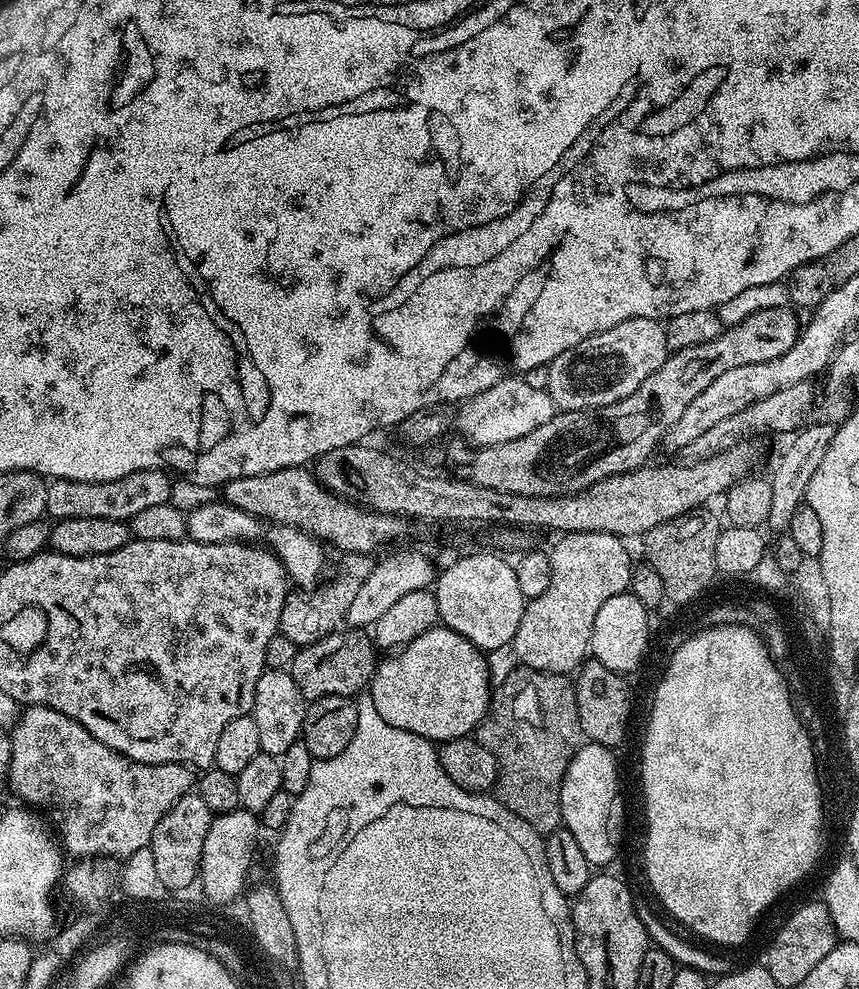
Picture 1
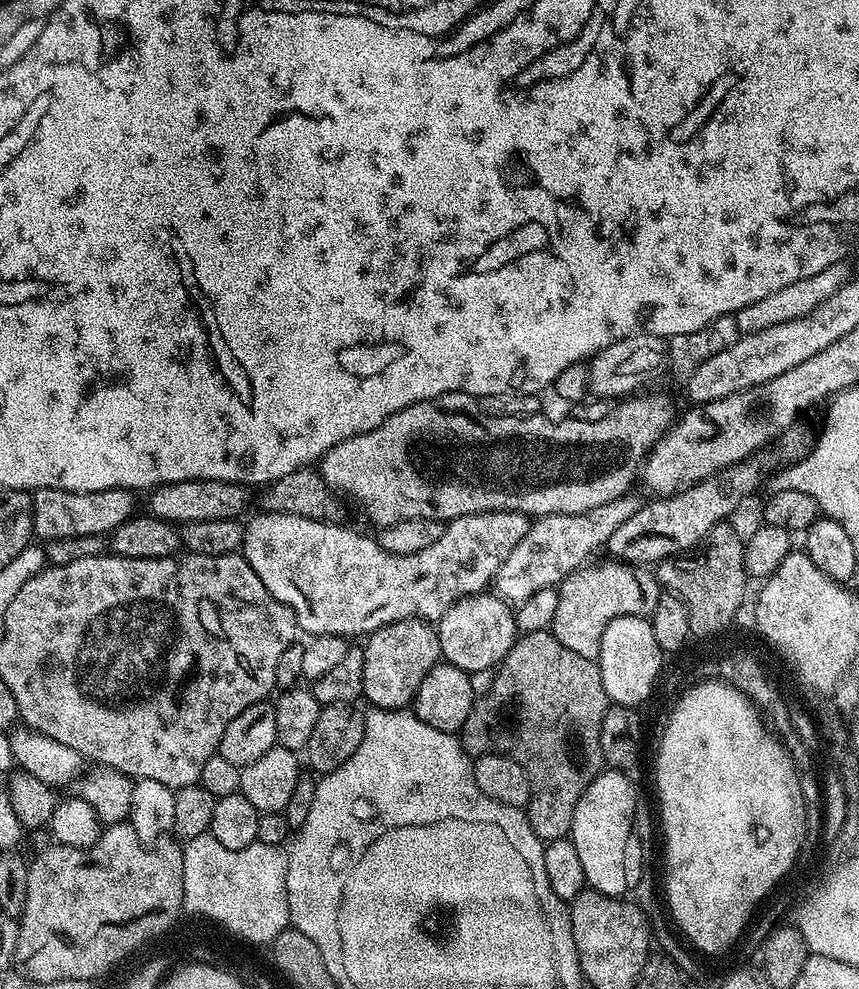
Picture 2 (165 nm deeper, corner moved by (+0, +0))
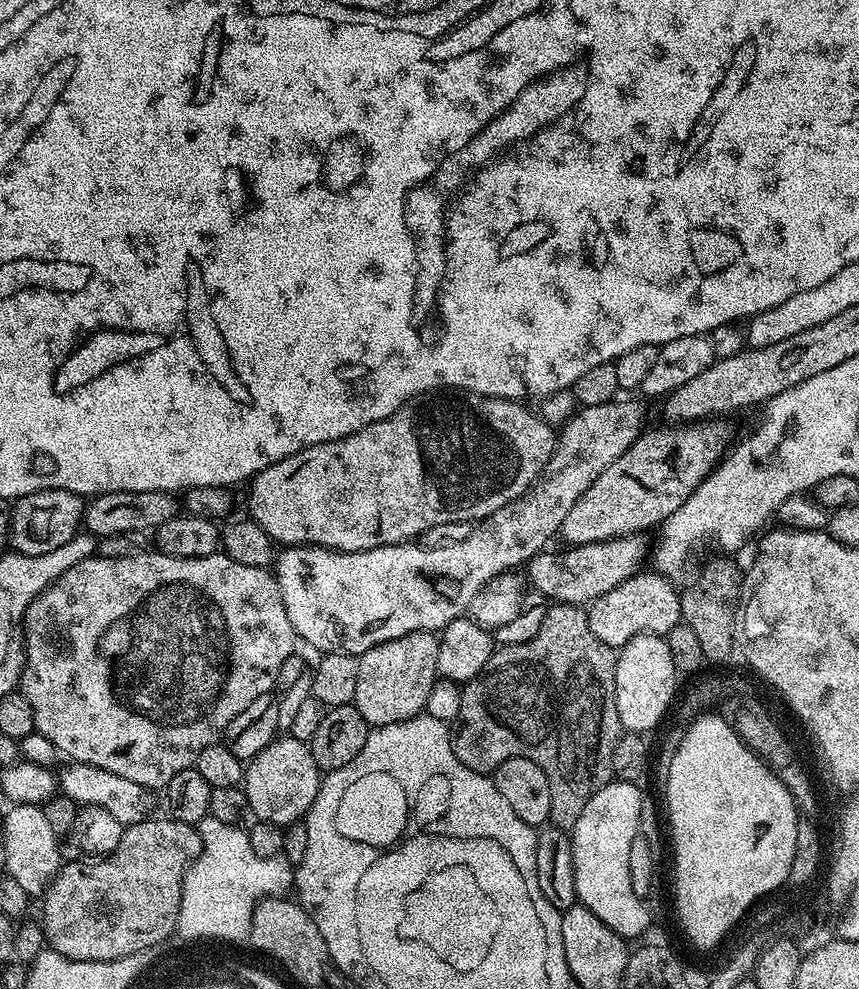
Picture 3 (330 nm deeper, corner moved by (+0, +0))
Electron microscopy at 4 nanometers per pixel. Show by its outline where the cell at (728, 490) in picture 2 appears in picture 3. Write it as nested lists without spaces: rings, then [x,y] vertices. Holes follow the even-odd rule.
[[[640,534],[616,536],[613,540],[568,546],[563,549],[565,552],[556,552],[553,556],[551,551],[542,551],[533,556],[526,565],[527,583],[532,583],[533,590],[541,592],[545,601],[587,605],[602,594],[614,590],[614,586],[626,582],[626,578],[641,571],[643,564],[640,563],[643,562],[644,555],[647,552],[649,555],[650,552],[650,544],[644,539]]]

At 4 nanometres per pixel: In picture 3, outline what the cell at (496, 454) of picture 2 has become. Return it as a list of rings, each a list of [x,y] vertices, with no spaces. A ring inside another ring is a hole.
[[[449,391],[447,394],[425,394],[413,398],[404,404],[390,418],[382,418],[346,438],[338,438],[334,442],[326,442],[318,446],[304,448],[290,458],[282,458],[282,462],[274,462],[257,476],[253,476],[248,488],[247,515],[273,542],[280,546],[293,544],[313,544],[319,548],[333,548],[336,552],[361,552],[387,544],[406,544],[423,537],[426,530],[434,526],[442,526],[450,522],[479,522],[485,520],[494,510],[502,510],[510,502],[525,495],[528,489],[540,479],[544,467],[550,462],[552,452],[558,443],[557,433],[537,414],[523,403],[514,400],[503,400],[493,396],[480,396],[476,392]]]

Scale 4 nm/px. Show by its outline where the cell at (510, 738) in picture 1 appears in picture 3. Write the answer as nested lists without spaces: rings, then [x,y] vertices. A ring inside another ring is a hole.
[[[553,603],[551,607],[545,611],[542,630],[538,630],[538,634],[534,634],[534,638],[530,638],[530,642],[506,644],[497,647],[492,653],[490,662],[486,662],[486,666],[480,671],[479,676],[474,677],[473,680],[467,681],[467,683],[461,687],[460,714],[458,723],[455,725],[457,728],[454,728],[454,735],[452,737],[452,749],[458,758],[458,762],[462,762],[462,766],[466,766],[467,768],[475,766],[479,771],[488,774],[495,769],[497,764],[502,763],[508,756],[530,758],[530,762],[542,766],[542,774],[546,774],[546,782],[550,782],[551,823],[557,828],[571,830],[578,822],[578,814],[582,814],[582,806],[586,806],[586,802],[590,802],[590,798],[593,794],[595,794],[603,784],[608,783],[610,773],[612,772],[614,746],[619,742],[622,735],[620,719],[618,718],[618,706],[614,698],[615,669],[616,652],[610,646],[606,646],[606,642],[602,642],[602,638],[598,638],[598,634],[594,634],[594,630],[590,628],[587,611],[578,604]]]

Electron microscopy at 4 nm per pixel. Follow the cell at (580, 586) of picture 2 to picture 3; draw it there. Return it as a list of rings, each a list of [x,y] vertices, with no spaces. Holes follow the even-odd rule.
[[[641,570],[635,576],[626,578],[626,582],[614,586],[614,590],[602,594],[597,600],[587,605],[586,611],[590,628],[606,646],[614,650],[624,647],[630,638],[640,636],[644,632],[651,632],[653,636],[667,637],[668,632],[674,630],[682,622],[680,615],[681,593],[671,579],[660,575],[655,570]]]

